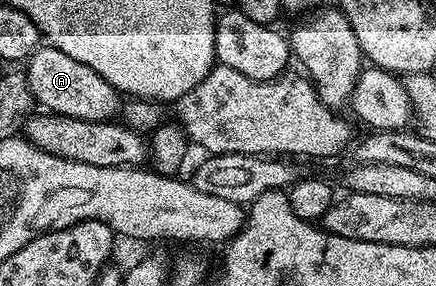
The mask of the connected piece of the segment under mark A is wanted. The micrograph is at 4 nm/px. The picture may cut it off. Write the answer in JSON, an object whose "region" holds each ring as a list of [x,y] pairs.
{"region":[[[42,44],[24,63],[23,73],[31,88],[34,103],[42,111],[50,114],[71,116],[75,120],[95,120],[108,122],[118,117],[123,105],[122,95],[95,68],[87,68],[87,64],[79,64],[72,56],[59,52],[59,48]]]}

